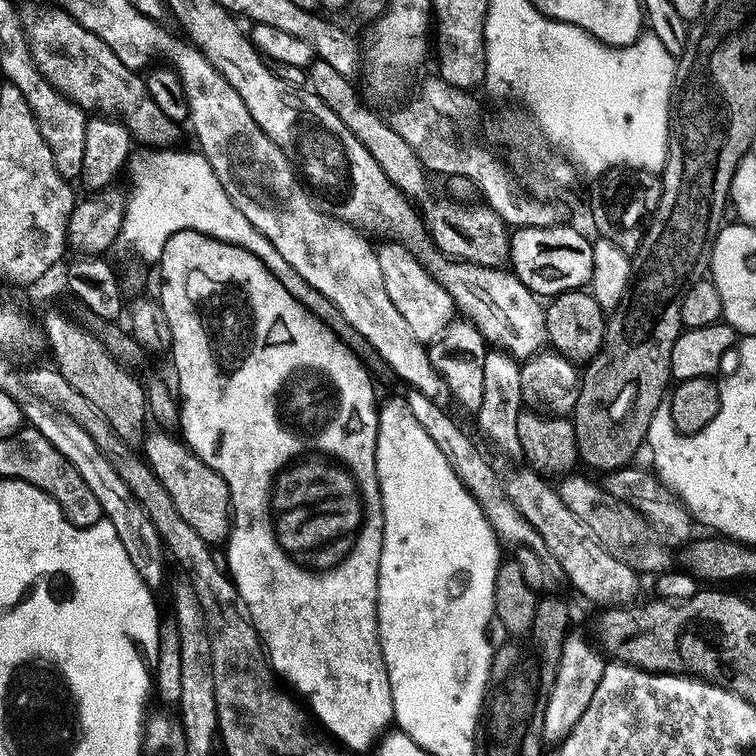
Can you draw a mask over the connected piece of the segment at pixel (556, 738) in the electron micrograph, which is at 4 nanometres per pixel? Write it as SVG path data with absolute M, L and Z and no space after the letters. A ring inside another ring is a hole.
M570 634L564 636L560 665L556 671L554 686L550 690L550 698L546 702L546 714L542 722L545 745L559 746L563 743L570 730L574 730L578 718L586 714L586 706L590 706L590 698L594 698L594 690L598 690L598 682L602 682L606 660L595 647L593 648L580 636L570 636Z

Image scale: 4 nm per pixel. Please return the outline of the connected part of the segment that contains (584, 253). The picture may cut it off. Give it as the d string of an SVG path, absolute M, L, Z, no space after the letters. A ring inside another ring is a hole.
M572 226L516 228L510 236L510 268L517 278L541 298L585 287L592 279L593 241Z

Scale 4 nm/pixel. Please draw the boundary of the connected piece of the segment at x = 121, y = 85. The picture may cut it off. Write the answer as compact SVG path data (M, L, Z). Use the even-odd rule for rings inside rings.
M21 3L18 11L28 49L38 70L66 99L73 100L85 113L103 114L119 120L137 145L152 150L175 145L181 125L158 110L154 98L148 93L145 77L126 67L98 34L86 30L59 6L47 8L44 4Z

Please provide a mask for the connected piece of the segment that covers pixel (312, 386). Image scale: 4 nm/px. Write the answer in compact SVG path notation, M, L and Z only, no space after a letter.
M190 228L169 238L160 255L158 267L160 280L164 283L160 288L158 302L170 322L170 357L172 356L172 368L176 371L176 384L180 387L178 428L180 432L184 431L183 439L192 449L192 453L202 458L206 466L213 468L229 487L231 531L226 539L226 571L238 590L240 603L244 605L256 633L260 635L260 643L264 645L273 673L281 681L289 680L297 688L295 691L301 697L305 696L303 699L311 715L319 720L326 730L330 730L331 735L343 737L355 745L371 749L384 730L382 728L394 718L390 678L382 654L376 617L378 566L384 537L384 507L376 473L376 435L380 414L372 380L368 377L363 362L327 328L328 324L319 316L313 315L298 298L294 298L250 250L238 244L228 244L225 240L216 240L205 232L196 232Z

